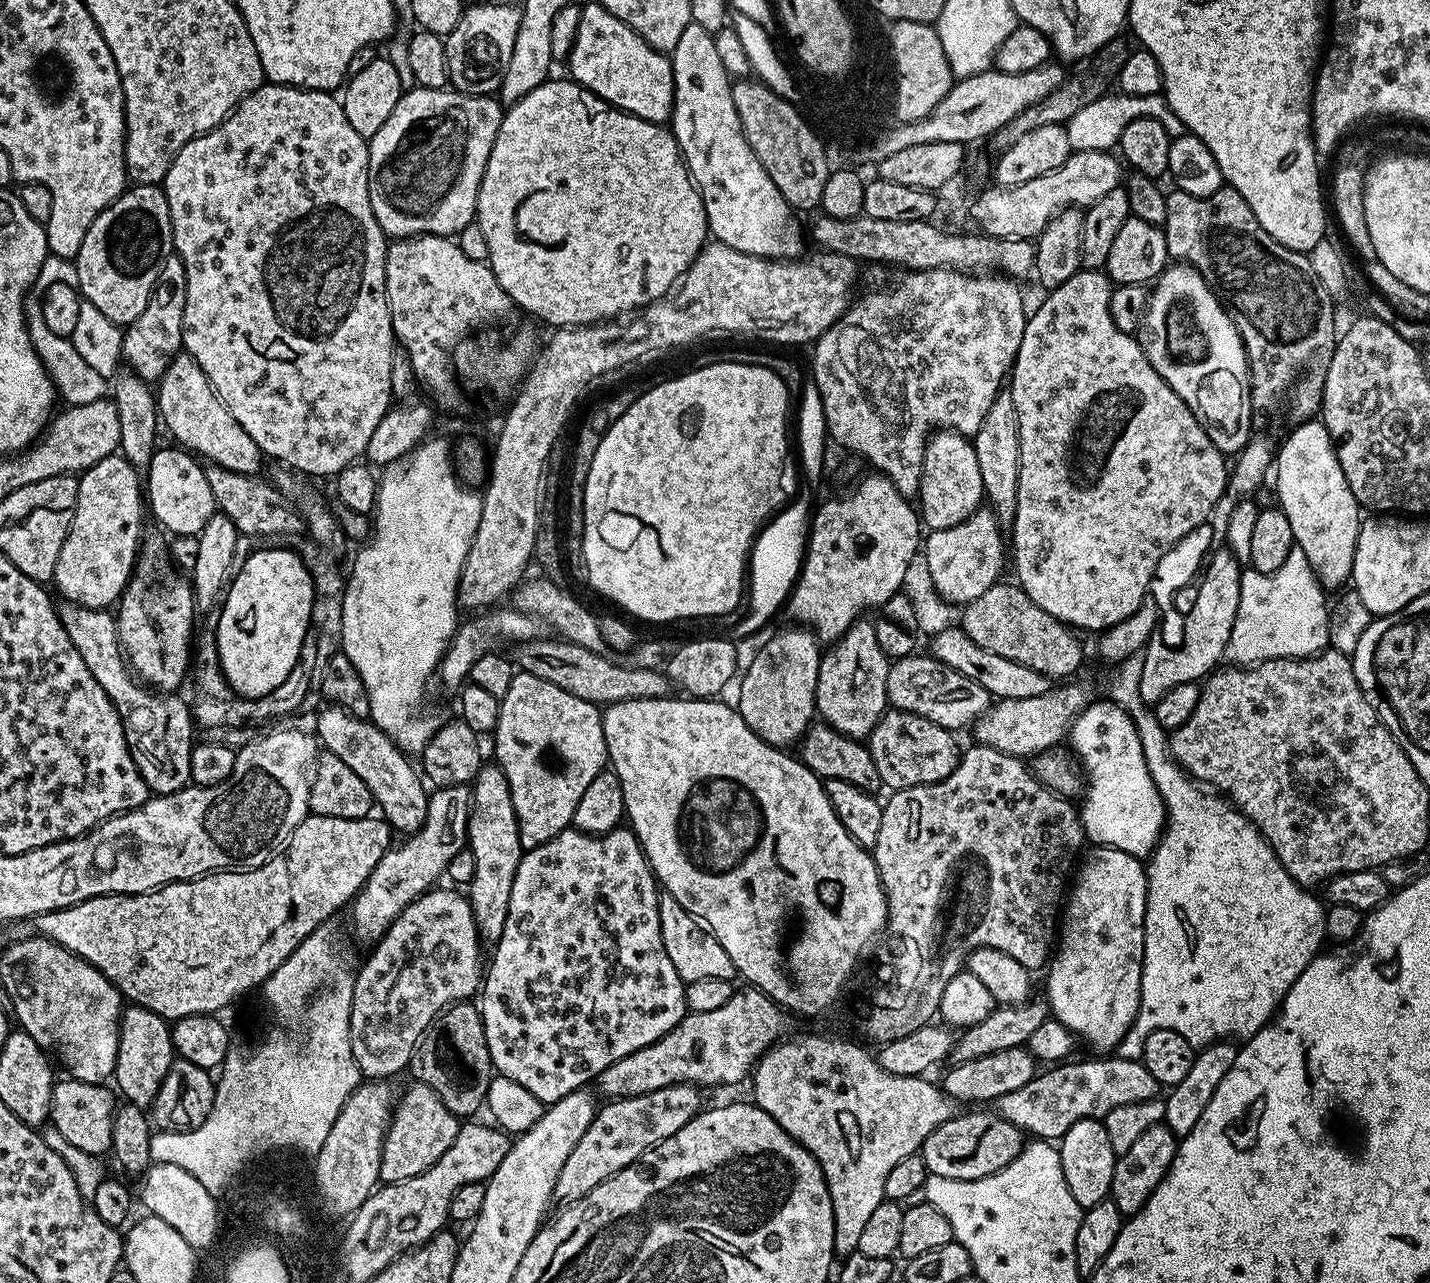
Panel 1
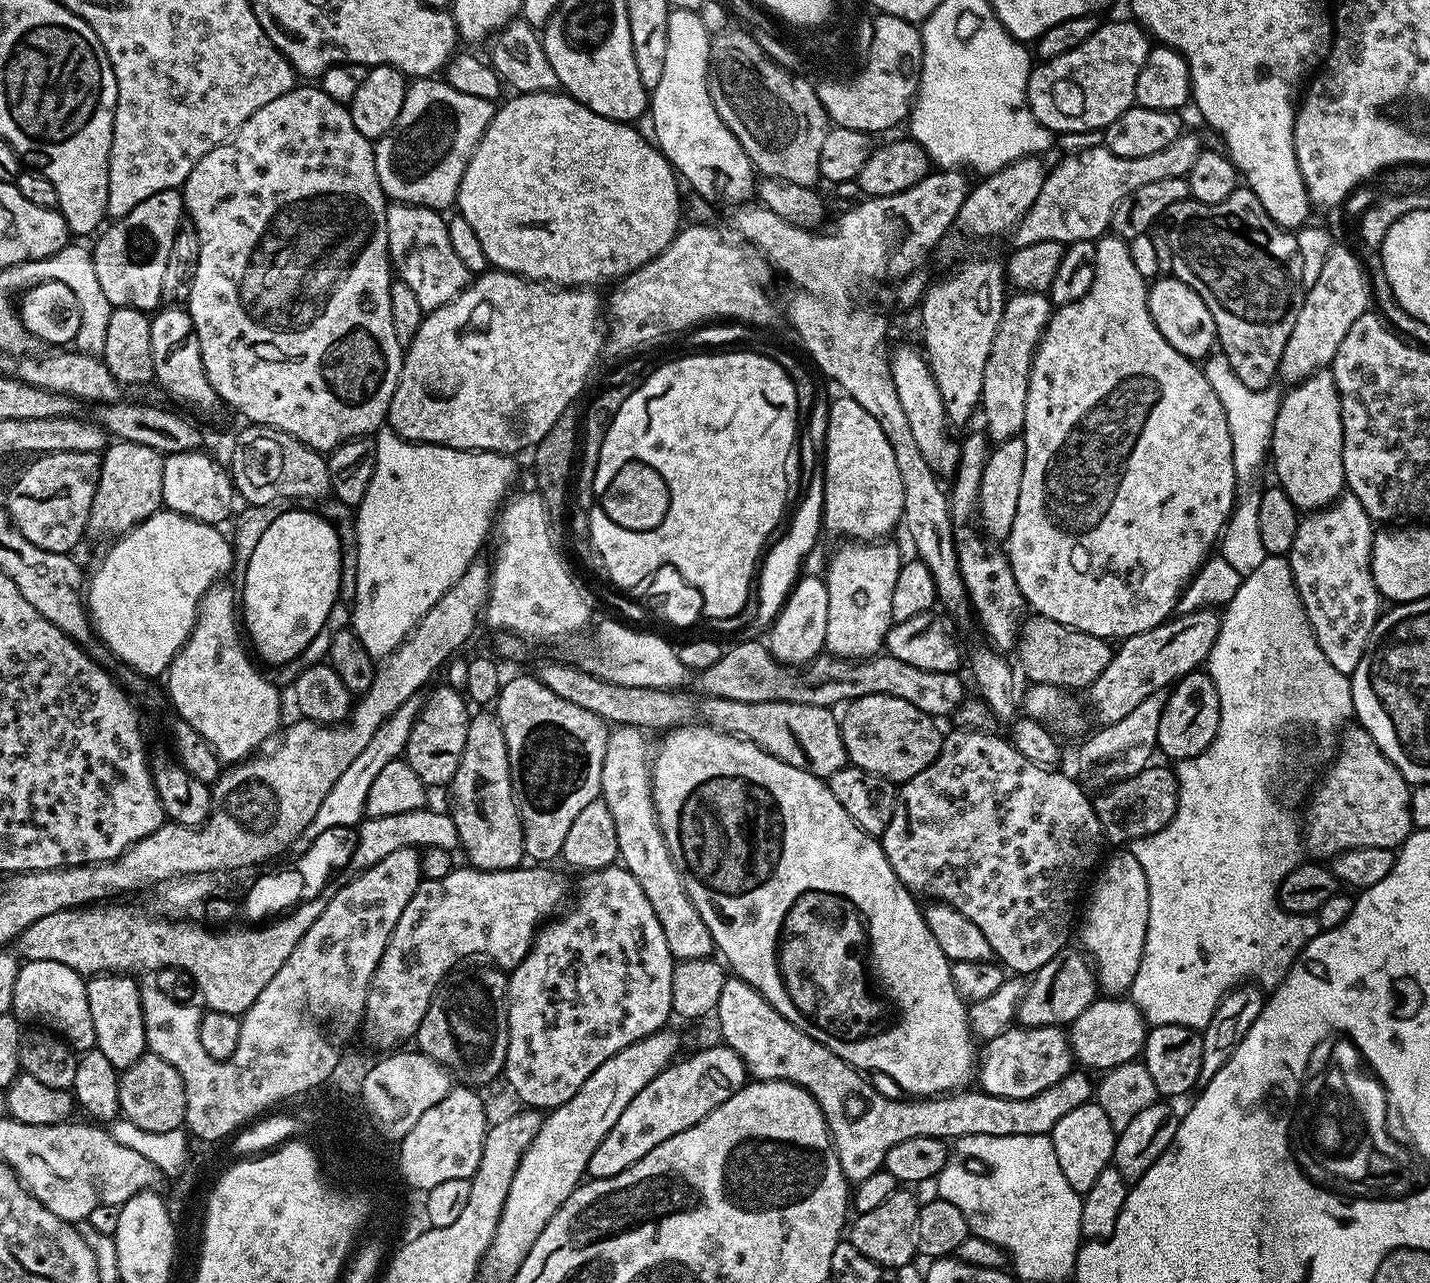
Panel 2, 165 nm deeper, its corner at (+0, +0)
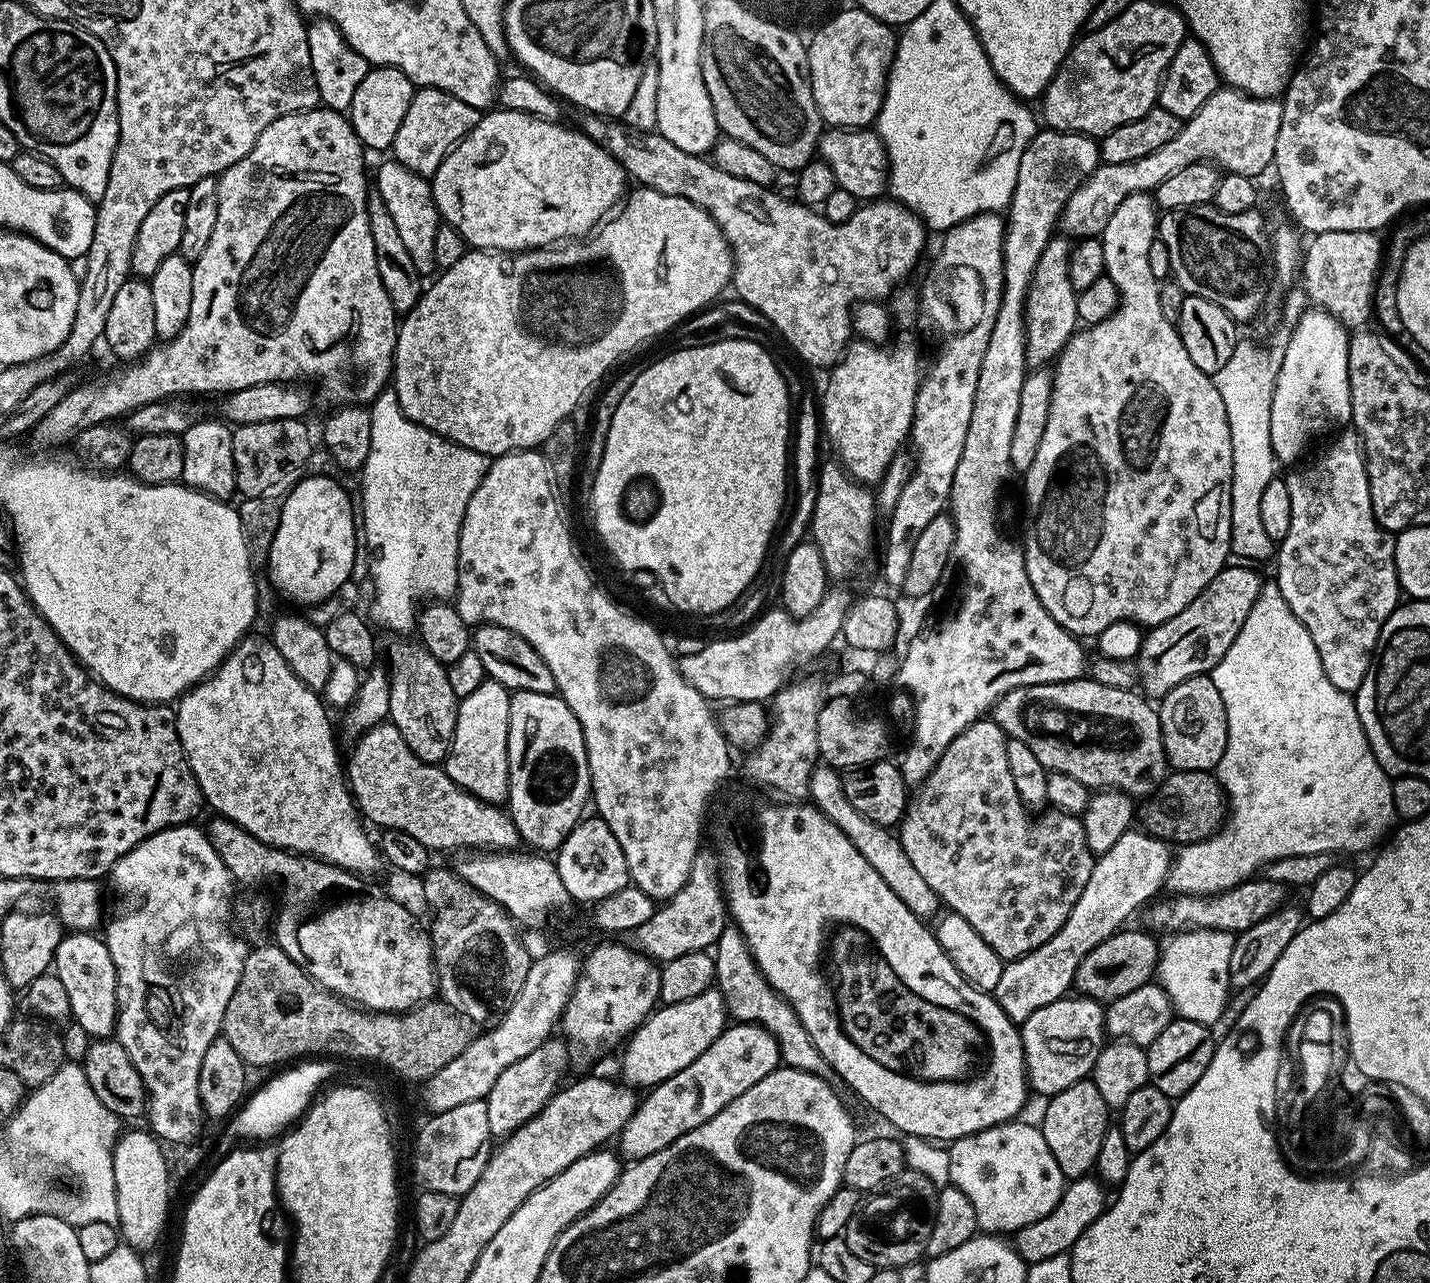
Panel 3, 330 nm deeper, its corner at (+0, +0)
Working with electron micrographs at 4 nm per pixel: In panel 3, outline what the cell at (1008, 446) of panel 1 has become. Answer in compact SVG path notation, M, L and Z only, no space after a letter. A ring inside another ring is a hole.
M1063 234L1053 235L1052 241L1042 250L1038 266L1034 266L1034 278L1028 287L1024 303L1024 333L1026 334L1026 358L1029 369L1040 370L1047 362L1055 361L1070 337L1078 331L1078 293L1068 277L1068 259L1074 247L1073 241Z

